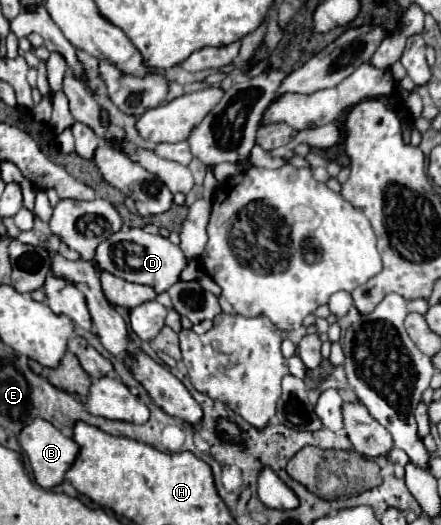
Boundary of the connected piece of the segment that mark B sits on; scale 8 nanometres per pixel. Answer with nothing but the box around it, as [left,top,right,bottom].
[18,418,80,488]

